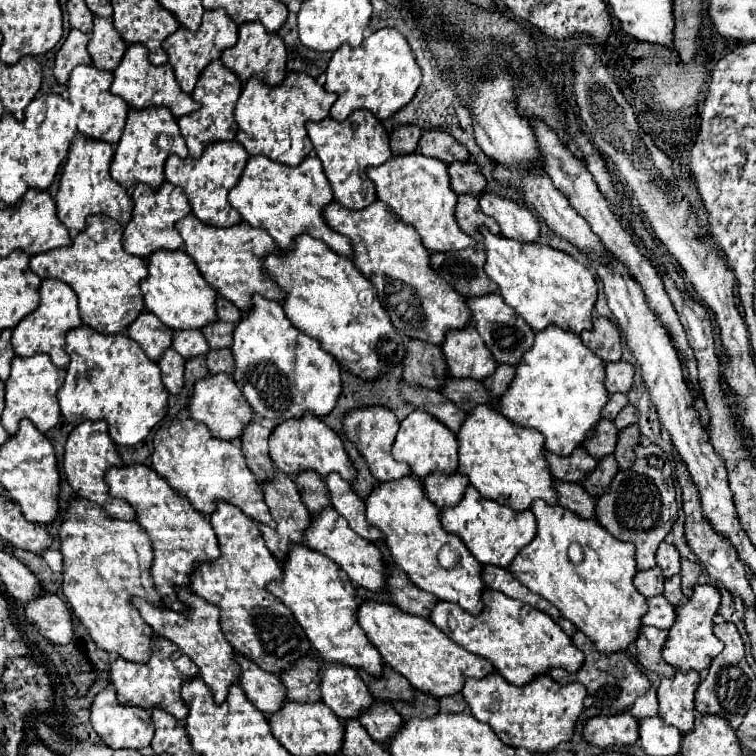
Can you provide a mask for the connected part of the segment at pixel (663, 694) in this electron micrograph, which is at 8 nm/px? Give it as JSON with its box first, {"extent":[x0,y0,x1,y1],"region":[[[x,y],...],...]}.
{"extent":[657,673,699,735],"region":[[[679,673],[671,679],[661,679],[657,689],[659,697],[659,717],[677,727],[683,735],[691,733],[695,727],[695,691],[699,687],[699,673]]]}

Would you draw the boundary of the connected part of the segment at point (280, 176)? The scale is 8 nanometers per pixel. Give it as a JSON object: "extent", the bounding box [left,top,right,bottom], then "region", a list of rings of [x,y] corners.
{"extent":[229,155,353,255],"region":[[[263,155],[249,157],[239,185],[229,193],[229,201],[241,213],[243,221],[247,221],[253,227],[265,229],[283,251],[293,249],[295,239],[307,233],[313,239],[323,241],[329,249],[333,249],[339,255],[353,255],[351,241],[339,235],[337,231],[329,229],[329,225],[323,219],[323,209],[333,201],[333,189],[317,157],[307,157],[297,167],[279,165]]]}

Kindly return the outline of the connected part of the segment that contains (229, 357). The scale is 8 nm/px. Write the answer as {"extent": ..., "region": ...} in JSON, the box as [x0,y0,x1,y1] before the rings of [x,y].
{"extent":[207,349,235,375],"region":[[[211,349],[207,355],[207,367],[211,371],[211,375],[215,373],[233,373],[235,371],[235,363],[233,363],[233,353],[229,349]]]}

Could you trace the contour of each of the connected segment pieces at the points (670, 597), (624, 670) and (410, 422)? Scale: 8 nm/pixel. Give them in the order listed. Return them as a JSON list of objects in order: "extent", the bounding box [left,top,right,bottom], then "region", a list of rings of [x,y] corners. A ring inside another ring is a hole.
[{"extent":[665,575,683,605],"region":[[[675,575],[671,579],[665,581],[665,593],[667,601],[671,601],[671,605],[679,605],[681,599],[683,599],[683,593],[681,593],[681,577]]]},{"extent":[551,631,649,713],"region":[[[577,631],[573,635],[573,643],[585,653],[585,663],[583,667],[577,671],[577,673],[567,673],[563,669],[551,669],[551,677],[565,685],[565,683],[571,683],[571,681],[577,681],[581,683],[585,689],[587,689],[587,701],[593,703],[593,707],[601,709],[603,713],[621,713],[621,711],[627,711],[627,707],[631,707],[635,703],[637,697],[645,695],[647,689],[649,689],[649,679],[645,677],[645,673],[641,673],[625,653],[615,653],[615,655],[603,655],[595,649],[593,641],[589,641],[581,631]]]},{"extent":[393,409,459,479],"region":[[[415,409],[401,421],[401,429],[393,445],[393,457],[395,461],[405,461],[411,467],[413,475],[423,479],[433,471],[455,473],[459,467],[457,449],[459,445],[457,445],[457,437],[453,431],[449,431],[439,419],[431,417],[431,413]]]}]

